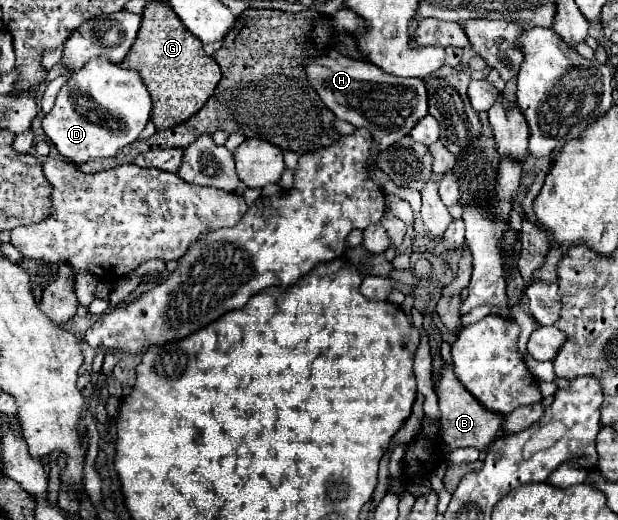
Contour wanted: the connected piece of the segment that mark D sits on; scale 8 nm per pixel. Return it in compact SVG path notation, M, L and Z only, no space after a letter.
M92 58L90 62L86 62L86 66L82 66L82 70L70 72L66 84L60 88L56 96L52 110L42 120L42 130L56 146L56 150L70 162L80 164L96 158L108 158L116 156L118 150L132 144L140 136L140 132L146 128L150 120L150 106L150 94L136 70L122 68L120 64L106 62L104 58Z

